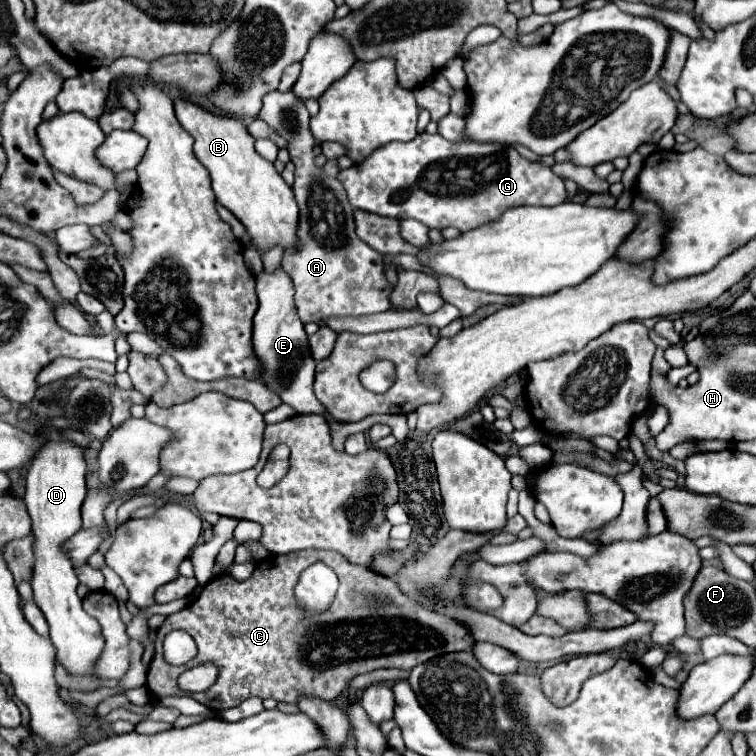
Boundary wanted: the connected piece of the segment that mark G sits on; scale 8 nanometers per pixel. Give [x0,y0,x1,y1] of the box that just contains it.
[337,133,567,231]

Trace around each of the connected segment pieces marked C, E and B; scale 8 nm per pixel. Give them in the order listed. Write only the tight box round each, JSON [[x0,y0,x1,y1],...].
[[147,549,475,711],[253,269,327,415],[175,99,299,251]]

